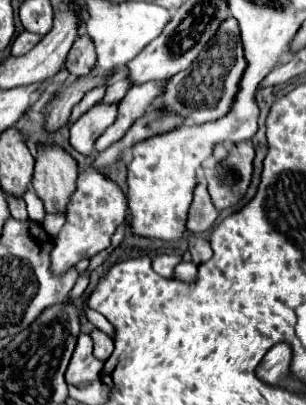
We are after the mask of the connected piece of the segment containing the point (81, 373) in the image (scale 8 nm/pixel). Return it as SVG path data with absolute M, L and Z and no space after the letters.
M82 333L78 337L76 351L74 351L68 371L66 371L66 383L76 385L76 387L84 385L84 383L92 383L94 379L100 377L102 367L104 367L104 363L92 355L92 337Z

